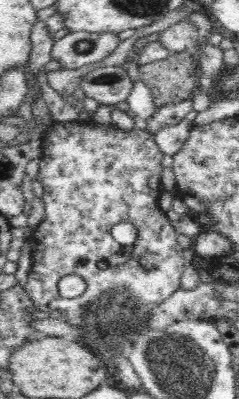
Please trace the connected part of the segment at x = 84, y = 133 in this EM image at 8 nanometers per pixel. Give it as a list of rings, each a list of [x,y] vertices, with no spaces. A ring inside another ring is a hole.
[[[76,120],[63,123],[54,122],[50,128],[48,128],[48,132],[46,132],[44,138],[41,139],[41,160],[36,179],[40,181],[43,186],[44,195],[42,200],[45,202],[46,216],[44,217],[44,220],[34,228],[29,239],[30,244],[32,245],[33,265],[26,284],[24,285],[24,289],[26,289],[26,293],[30,295],[30,299],[32,299],[34,307],[36,307],[37,310],[49,313],[52,312],[53,309],[56,309],[62,314],[62,320],[84,330],[83,336],[77,341],[86,346],[88,350],[92,351],[94,354],[102,354],[102,356],[111,358],[113,358],[113,356],[111,356],[112,351],[114,351],[114,353],[116,351],[122,351],[122,353],[128,354],[133,346],[133,340],[129,340],[129,338],[125,338],[125,336],[134,331],[135,339],[138,334],[137,328],[149,317],[152,310],[160,303],[163,303],[172,293],[176,293],[181,288],[181,278],[183,277],[186,266],[185,249],[178,244],[178,240],[176,239],[179,234],[176,232],[176,229],[172,227],[172,223],[170,223],[167,215],[159,206],[159,198],[164,191],[161,183],[162,177],[160,177],[162,176],[162,170],[164,170],[164,167],[162,167],[163,153],[160,151],[158,145],[156,145],[154,137],[146,130],[138,129],[136,127],[124,130],[114,124],[102,125],[93,121],[81,122]],[[118,222],[131,222],[136,227],[137,238],[133,244],[130,262],[110,267],[105,264],[108,258],[114,256],[114,254],[120,254],[123,250],[123,246],[120,245],[114,237],[112,237],[112,233],[110,233],[112,226],[118,224]],[[146,254],[155,258],[156,268],[146,269],[140,266],[140,258],[146,256]],[[69,274],[76,274],[86,281],[86,292],[84,292],[82,296],[78,296],[78,298],[62,298],[62,296],[59,295],[58,281]]]

